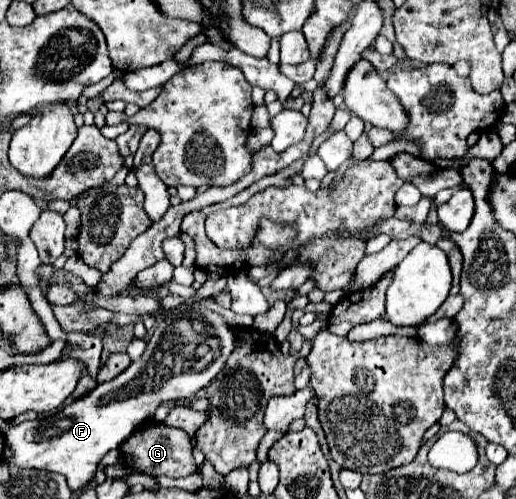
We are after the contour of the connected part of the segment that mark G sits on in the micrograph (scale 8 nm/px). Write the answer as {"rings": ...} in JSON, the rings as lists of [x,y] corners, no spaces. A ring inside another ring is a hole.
{"rings":[[[149,423],[139,429],[139,433],[131,435],[123,445],[123,451],[131,453],[131,457],[125,459],[125,465],[139,469],[147,475],[167,475],[167,477],[187,477],[197,471],[197,465],[191,455],[191,439],[175,427],[167,427],[163,423]]]}

